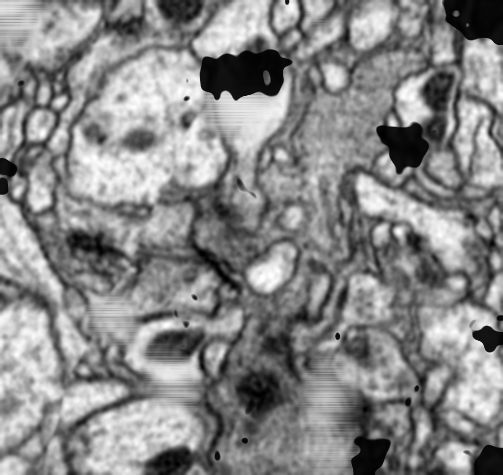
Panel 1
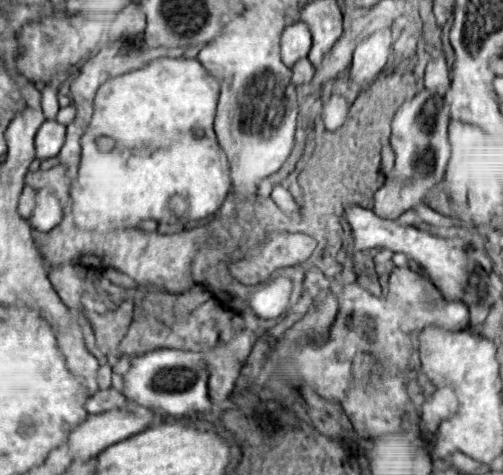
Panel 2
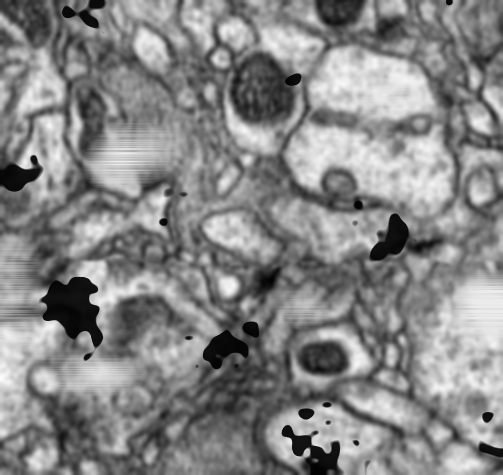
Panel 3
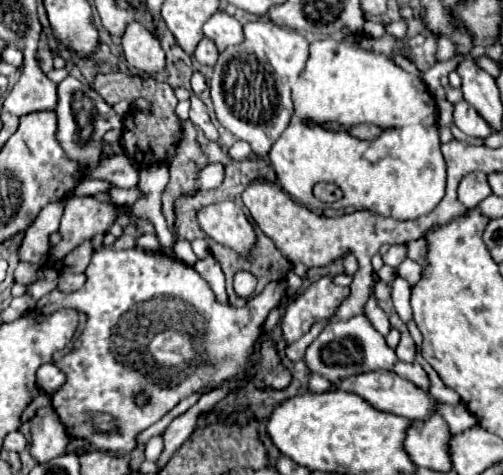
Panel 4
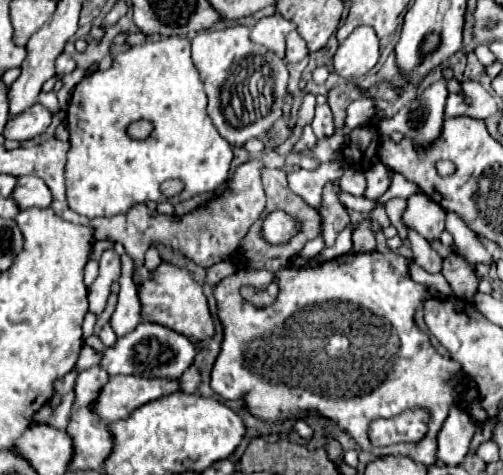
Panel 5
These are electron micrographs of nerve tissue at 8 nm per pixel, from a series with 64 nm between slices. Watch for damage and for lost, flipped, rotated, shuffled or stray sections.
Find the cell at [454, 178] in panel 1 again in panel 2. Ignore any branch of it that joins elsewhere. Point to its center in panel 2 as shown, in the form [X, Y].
[438, 200]

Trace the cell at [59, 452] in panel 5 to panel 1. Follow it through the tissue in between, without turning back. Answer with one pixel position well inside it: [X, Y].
[4, 474]

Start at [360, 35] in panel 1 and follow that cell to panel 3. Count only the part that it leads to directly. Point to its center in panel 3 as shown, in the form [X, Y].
[152, 52]

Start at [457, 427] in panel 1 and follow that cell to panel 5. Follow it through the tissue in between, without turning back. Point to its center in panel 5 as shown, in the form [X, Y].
[490, 452]

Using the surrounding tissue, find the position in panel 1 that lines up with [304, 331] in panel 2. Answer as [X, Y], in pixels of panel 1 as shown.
[295, 309]

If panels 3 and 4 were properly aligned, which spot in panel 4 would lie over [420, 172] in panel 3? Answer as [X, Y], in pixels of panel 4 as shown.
[408, 175]

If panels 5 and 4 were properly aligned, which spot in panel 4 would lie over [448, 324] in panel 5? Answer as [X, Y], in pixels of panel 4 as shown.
[53, 327]

